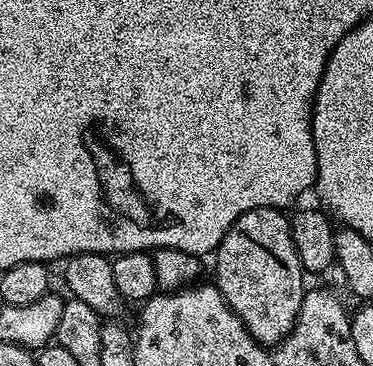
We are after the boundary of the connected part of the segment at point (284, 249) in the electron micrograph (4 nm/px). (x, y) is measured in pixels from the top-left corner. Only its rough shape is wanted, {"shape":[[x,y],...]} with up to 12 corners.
{"shape":[[242,213],[214,277],[261,345],[298,321],[304,270],[290,217]]}

